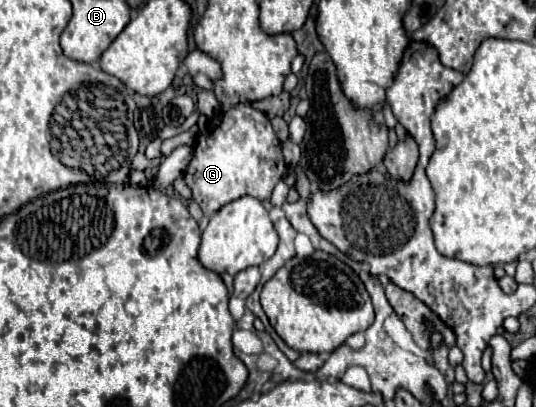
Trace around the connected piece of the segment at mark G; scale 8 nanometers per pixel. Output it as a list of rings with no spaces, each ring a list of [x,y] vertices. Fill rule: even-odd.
[[[238,103],[212,117],[206,131],[198,135],[192,161],[184,173],[184,181],[192,191],[192,199],[206,217],[212,217],[226,203],[250,195],[270,199],[274,185],[284,179],[286,163],[270,119],[250,103]]]

